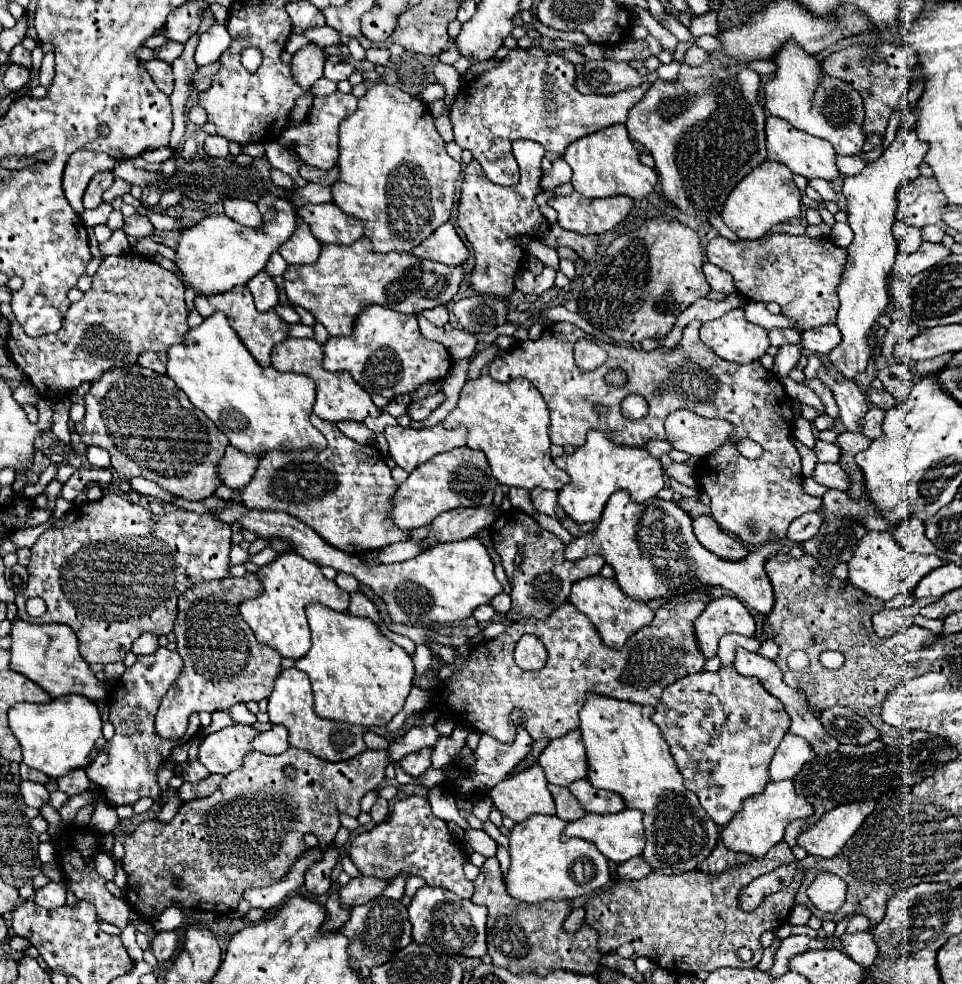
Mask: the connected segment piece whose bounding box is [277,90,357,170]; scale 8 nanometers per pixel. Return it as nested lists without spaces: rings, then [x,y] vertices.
[[[337,90],[331,96],[317,96],[313,98],[309,118],[301,124],[287,124],[287,128],[281,132],[281,138],[277,138],[277,142],[287,146],[289,150],[293,148],[293,152],[301,158],[301,162],[321,170],[329,170],[337,164],[339,158],[339,124],[349,114],[353,114],[355,108],[357,108],[357,98],[353,94],[343,94]]]

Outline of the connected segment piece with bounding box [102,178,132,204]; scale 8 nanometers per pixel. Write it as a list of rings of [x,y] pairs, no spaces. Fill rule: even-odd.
[[[116,178],[113,184],[103,193],[102,200],[111,204],[115,198],[130,193],[131,187],[126,181]]]

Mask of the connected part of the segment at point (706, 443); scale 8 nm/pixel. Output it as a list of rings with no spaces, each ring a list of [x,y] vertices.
[[[677,410],[667,416],[665,432],[675,450],[703,458],[729,440],[733,426],[725,420],[709,420],[689,410]]]

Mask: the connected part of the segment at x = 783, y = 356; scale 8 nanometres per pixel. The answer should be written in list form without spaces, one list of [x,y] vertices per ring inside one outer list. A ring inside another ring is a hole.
[[[785,344],[779,348],[779,354],[775,356],[775,362],[773,362],[773,372],[779,376],[779,378],[785,378],[799,362],[801,354],[799,354],[799,346],[793,346],[793,344]]]

